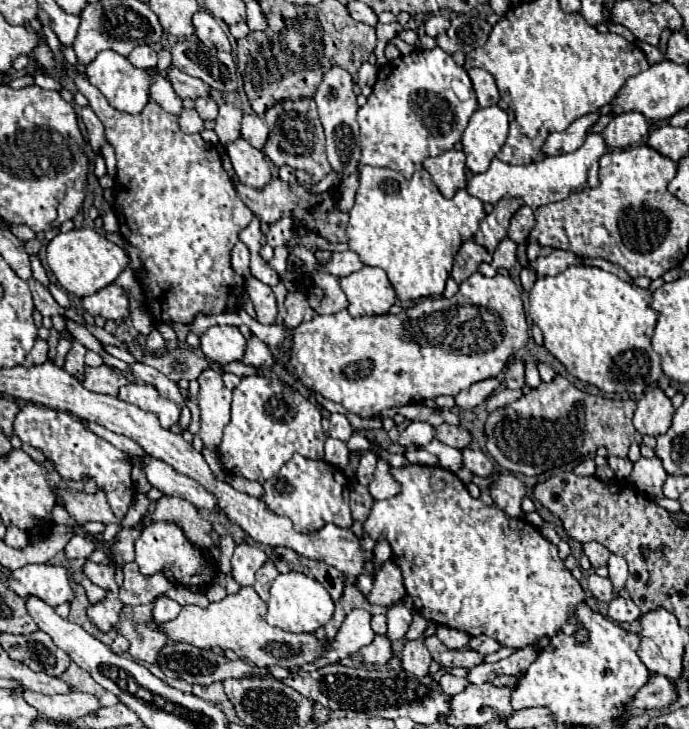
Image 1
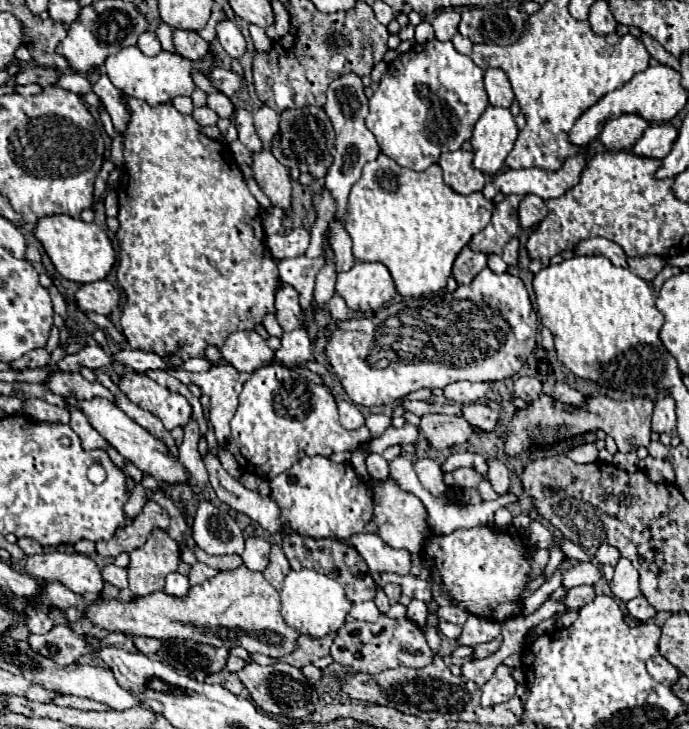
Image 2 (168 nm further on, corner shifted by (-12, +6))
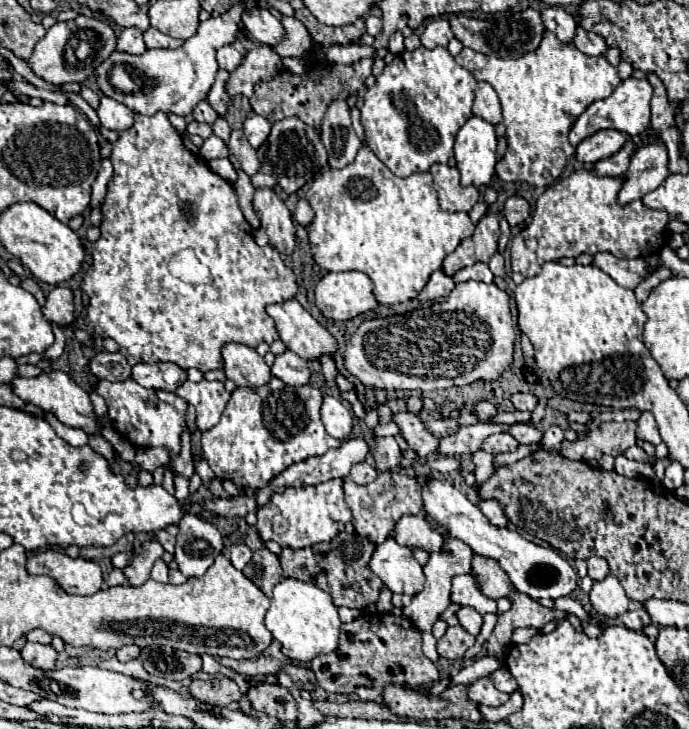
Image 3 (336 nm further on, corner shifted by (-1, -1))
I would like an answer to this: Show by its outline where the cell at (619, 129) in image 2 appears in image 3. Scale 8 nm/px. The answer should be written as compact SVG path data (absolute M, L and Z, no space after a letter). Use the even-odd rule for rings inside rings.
M599 130L593 136L585 138L577 146L575 156L581 164L591 166L599 160L605 160L605 158L613 156L625 142L627 142L627 136L617 132L617 130Z

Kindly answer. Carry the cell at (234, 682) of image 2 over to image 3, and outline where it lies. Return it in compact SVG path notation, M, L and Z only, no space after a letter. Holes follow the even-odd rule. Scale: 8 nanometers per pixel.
M219 678L219 680L193 680L189 686L189 696L213 704L213 706L229 706L233 702L239 702L243 696L239 686L231 678Z

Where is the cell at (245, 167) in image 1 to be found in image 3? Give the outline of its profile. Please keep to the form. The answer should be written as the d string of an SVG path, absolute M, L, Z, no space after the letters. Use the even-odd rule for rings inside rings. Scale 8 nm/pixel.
M271 188L255 190L255 212L261 220L261 228L265 230L269 244L277 248L281 254L293 254L295 250L295 226L291 212L277 198Z

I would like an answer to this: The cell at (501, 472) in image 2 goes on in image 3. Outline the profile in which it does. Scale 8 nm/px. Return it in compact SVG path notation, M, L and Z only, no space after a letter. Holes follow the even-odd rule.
M483 500L479 504L479 510L485 514L485 518L489 520L489 524L493 526L499 526L499 528L505 528L507 526L507 518L499 506L499 502L493 502L493 500Z

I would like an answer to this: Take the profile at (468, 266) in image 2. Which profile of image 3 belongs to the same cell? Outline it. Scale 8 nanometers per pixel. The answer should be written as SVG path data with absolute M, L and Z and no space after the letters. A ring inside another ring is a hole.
M437 270L435 274L431 274L429 282L425 284L425 288L419 290L417 300L421 300L421 302L437 300L437 298L443 298L443 296L449 296L453 288L455 288L453 278L451 276L445 276L443 270Z

